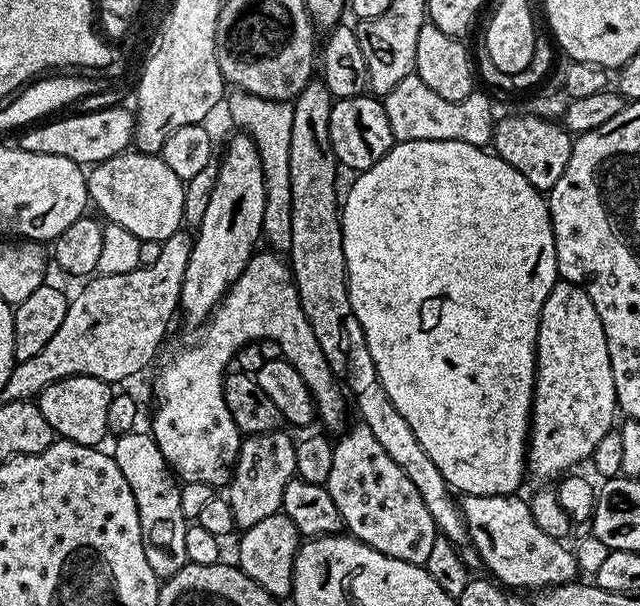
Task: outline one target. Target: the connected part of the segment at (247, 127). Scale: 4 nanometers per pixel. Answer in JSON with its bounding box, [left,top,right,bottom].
[226,90,294,253]

